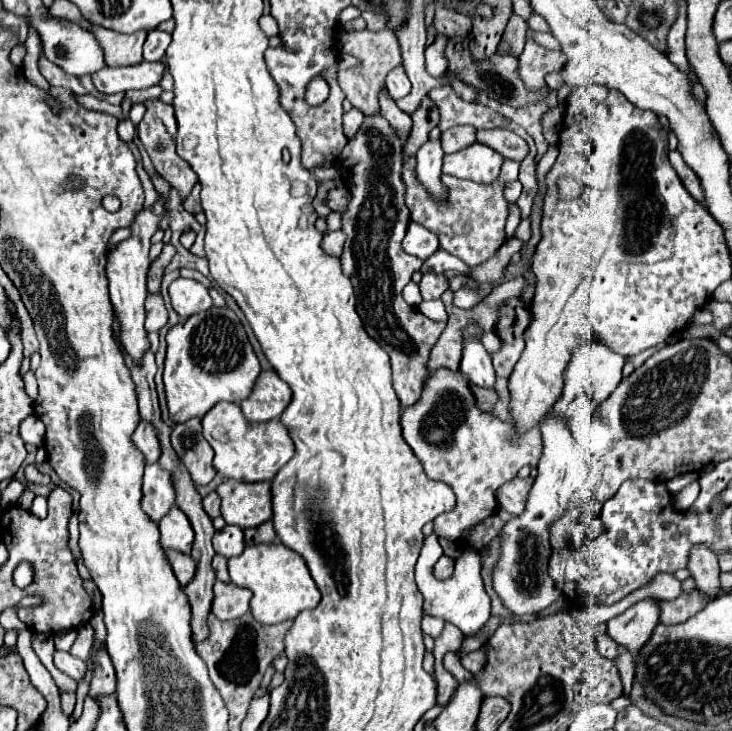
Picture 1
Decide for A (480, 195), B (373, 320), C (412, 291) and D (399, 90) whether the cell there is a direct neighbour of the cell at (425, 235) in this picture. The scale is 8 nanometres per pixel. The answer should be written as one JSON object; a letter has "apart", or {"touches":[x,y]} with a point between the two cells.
{"A":{"touches":[429,230]},"B":{"touches":[403,247]},"C":"apart","D":"apart"}

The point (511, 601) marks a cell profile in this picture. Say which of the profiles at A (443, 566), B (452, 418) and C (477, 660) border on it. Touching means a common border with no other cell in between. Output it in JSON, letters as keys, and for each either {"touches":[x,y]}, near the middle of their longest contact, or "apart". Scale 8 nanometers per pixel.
{"A":"apart","B":{"touches":[542,446]},"C":"apart"}

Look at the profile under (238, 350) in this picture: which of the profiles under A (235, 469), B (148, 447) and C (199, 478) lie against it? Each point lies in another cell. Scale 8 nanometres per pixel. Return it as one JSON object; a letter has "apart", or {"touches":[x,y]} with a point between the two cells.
{"A":{"touches":[218,403]},"B":"apart","C":{"touches":[187,420]}}

